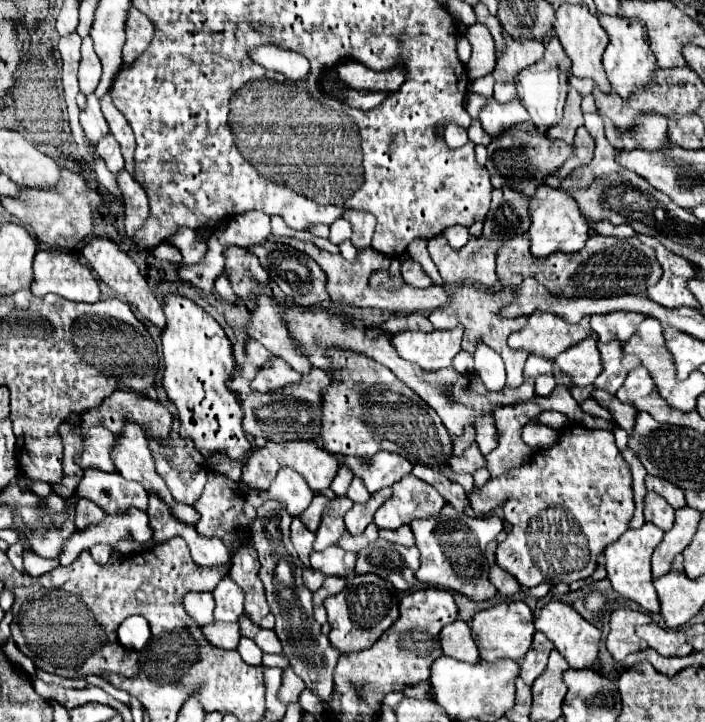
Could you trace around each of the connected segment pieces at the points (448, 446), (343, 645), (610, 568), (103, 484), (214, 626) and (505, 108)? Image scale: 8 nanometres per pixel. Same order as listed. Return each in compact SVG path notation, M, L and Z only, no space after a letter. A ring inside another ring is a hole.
M331 349L329 355L335 363L333 385L323 395L323 433L321 441L325 451L333 455L355 455L369 463L375 453L397 453L411 463L425 467L447 465L453 455L453 443L441 419L413 395L405 397L407 387L383 365L367 359L365 355Z
M375 573L353 575L347 579L345 589L339 595L325 599L327 623L331 623L329 641L339 653L369 649L399 617L399 593L391 583L383 581Z
M645 523L641 529L625 531L615 543L611 543L611 547L605 549L605 569L613 589L651 613L659 613L659 599L651 577L651 551L661 543L661 539L663 531L659 531L653 523Z
M87 469L77 491L73 493L75 503L79 499L95 501L105 513L121 513L125 509L147 509L147 491L139 483L123 479L119 473L105 473L99 469Z
M211 623L201 627L205 639L221 649L237 649L239 643L239 625L235 623Z
M491 99L479 115L483 129L491 139L499 139L505 131L509 131L511 127L515 127L515 125L519 125L519 123L528 119L530 119L530 116L519 101L515 101L515 103L495 103L495 99Z

